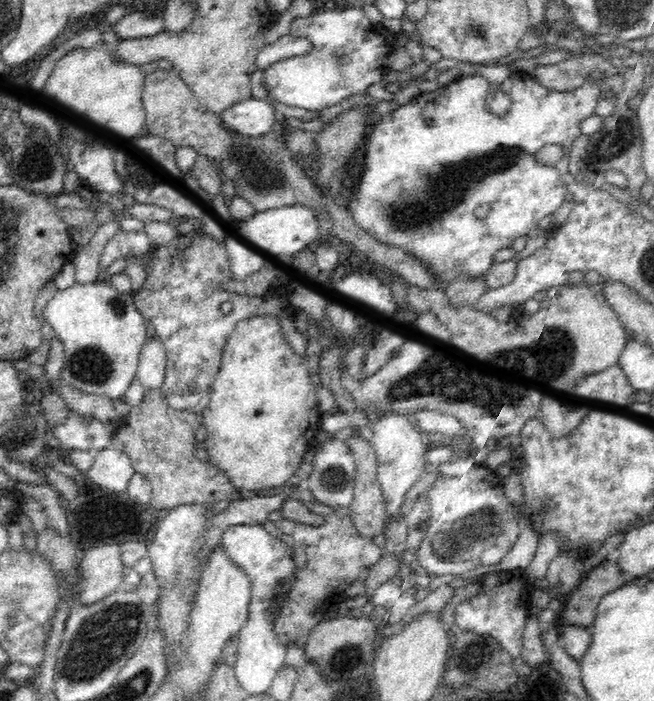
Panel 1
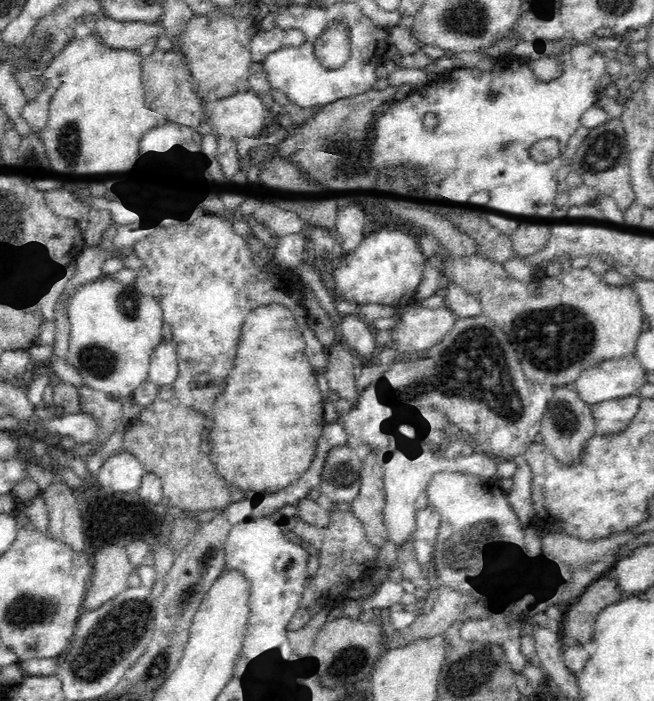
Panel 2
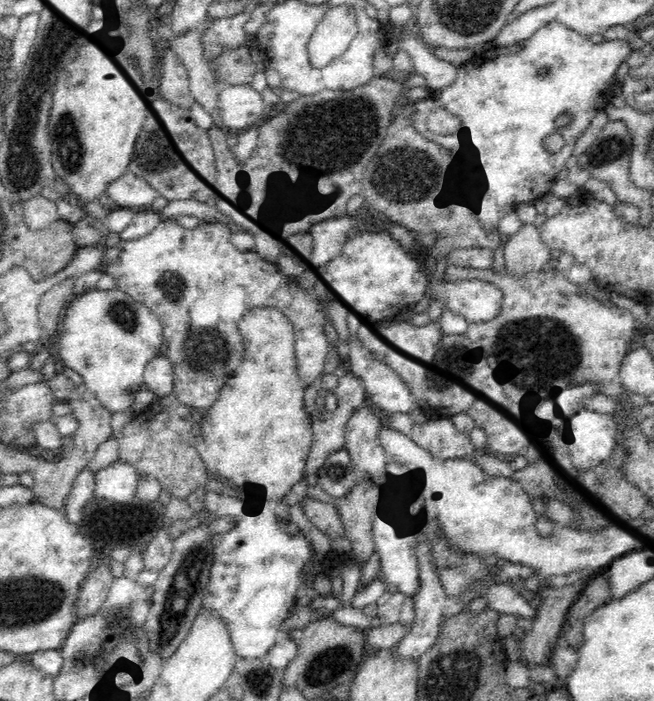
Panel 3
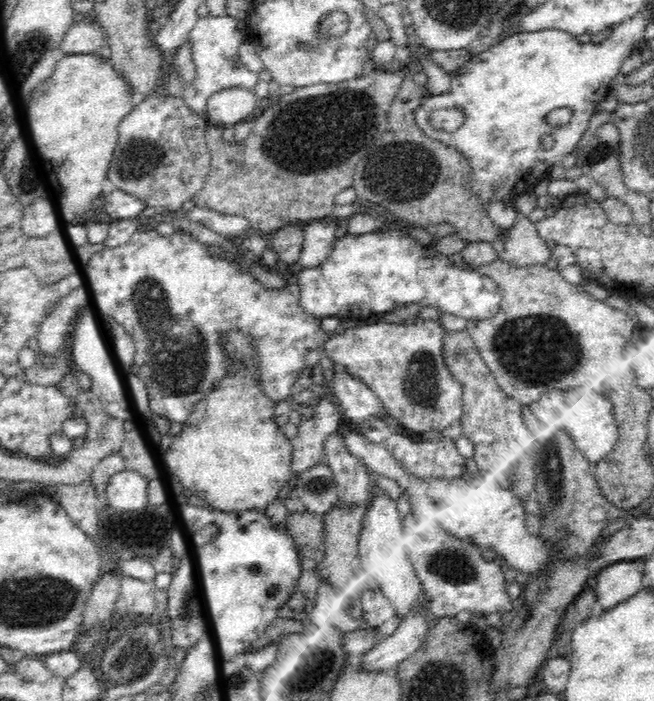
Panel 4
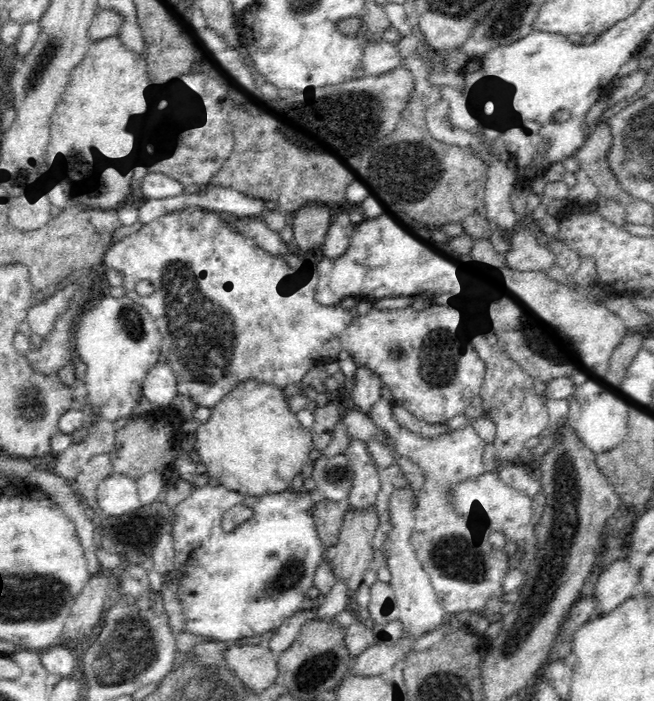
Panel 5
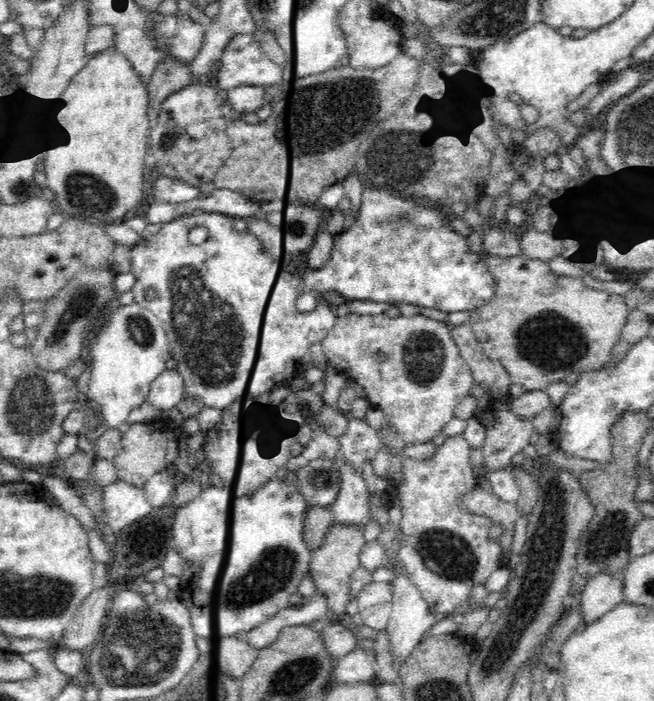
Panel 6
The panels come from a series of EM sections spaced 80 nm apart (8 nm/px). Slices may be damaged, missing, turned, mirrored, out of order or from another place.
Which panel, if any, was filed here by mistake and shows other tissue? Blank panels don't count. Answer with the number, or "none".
none

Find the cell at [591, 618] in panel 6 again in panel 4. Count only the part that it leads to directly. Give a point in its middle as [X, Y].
[617, 582]

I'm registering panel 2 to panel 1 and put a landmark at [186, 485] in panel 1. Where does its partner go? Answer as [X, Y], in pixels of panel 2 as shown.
[196, 483]

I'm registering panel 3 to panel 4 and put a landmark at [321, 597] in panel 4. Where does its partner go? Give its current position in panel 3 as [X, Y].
[341, 585]

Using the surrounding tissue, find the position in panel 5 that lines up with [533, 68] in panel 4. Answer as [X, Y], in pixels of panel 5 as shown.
[534, 70]

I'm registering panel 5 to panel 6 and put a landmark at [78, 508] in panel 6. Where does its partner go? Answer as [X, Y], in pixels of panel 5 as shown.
[74, 505]

